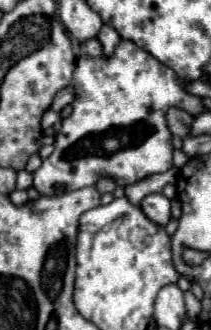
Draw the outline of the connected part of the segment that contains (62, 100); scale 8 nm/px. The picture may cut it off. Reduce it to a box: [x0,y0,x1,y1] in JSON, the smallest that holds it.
[51,88,73,112]

